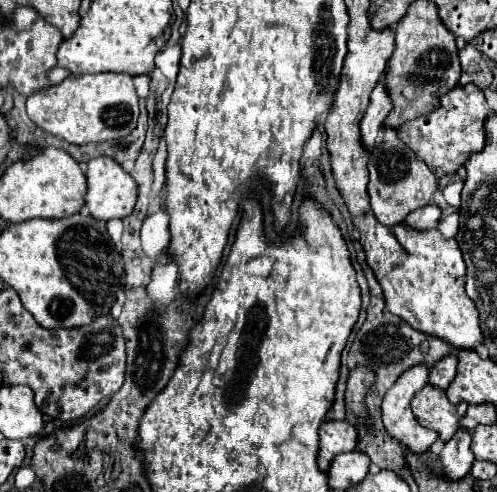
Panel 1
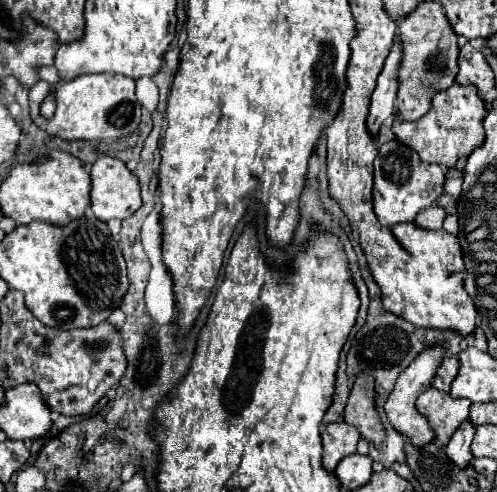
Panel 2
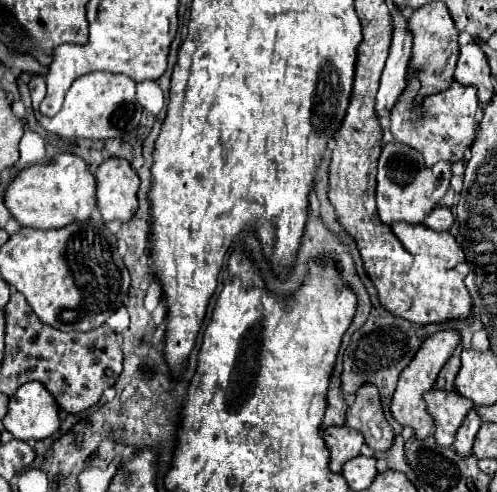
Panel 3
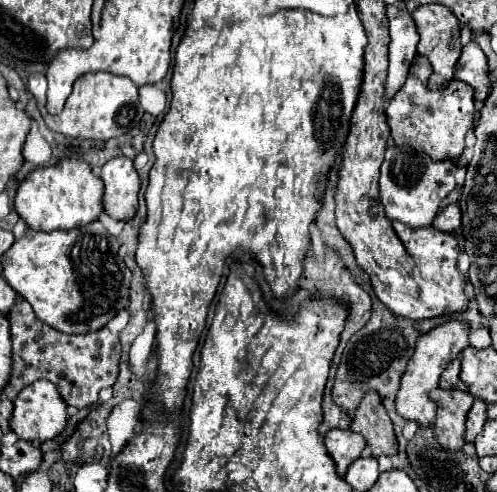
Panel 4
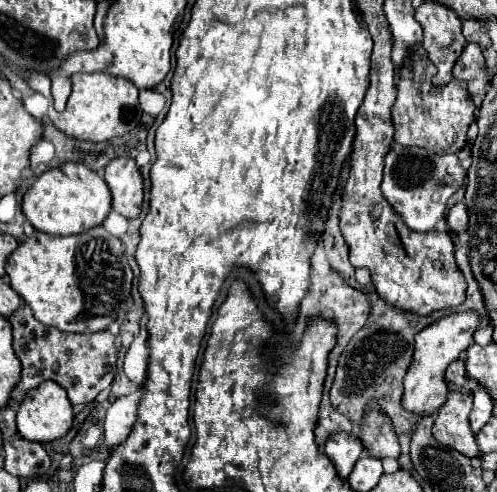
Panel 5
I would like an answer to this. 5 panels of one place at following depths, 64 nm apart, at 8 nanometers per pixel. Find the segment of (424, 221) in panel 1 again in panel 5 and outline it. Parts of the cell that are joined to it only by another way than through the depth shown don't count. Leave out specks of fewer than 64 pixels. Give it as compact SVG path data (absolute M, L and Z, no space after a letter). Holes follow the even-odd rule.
M454 204L448 214L446 214L446 224L450 228L450 232L462 232L468 228L468 212L464 204Z

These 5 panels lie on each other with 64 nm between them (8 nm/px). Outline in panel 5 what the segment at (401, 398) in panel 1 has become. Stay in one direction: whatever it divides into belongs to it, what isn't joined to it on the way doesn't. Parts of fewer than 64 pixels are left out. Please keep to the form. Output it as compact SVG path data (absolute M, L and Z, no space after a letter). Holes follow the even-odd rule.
M466 312L466 314L452 314L446 318L436 320L428 328L416 334L416 348L414 348L414 358L412 364L404 376L404 394L402 394L402 408L418 414L418 416L428 416L434 414L442 404L444 396L448 394L448 388L444 384L444 372L450 362L458 360L458 356L474 344L474 330L478 328L480 318L476 312Z

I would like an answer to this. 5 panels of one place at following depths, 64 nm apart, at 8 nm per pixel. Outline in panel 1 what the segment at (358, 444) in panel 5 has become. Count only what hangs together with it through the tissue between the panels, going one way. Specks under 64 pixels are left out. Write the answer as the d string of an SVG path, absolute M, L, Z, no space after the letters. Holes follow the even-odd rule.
M326 420L320 424L320 446L318 446L318 468L326 472L330 460L336 454L352 452L358 442L358 432L346 420Z

